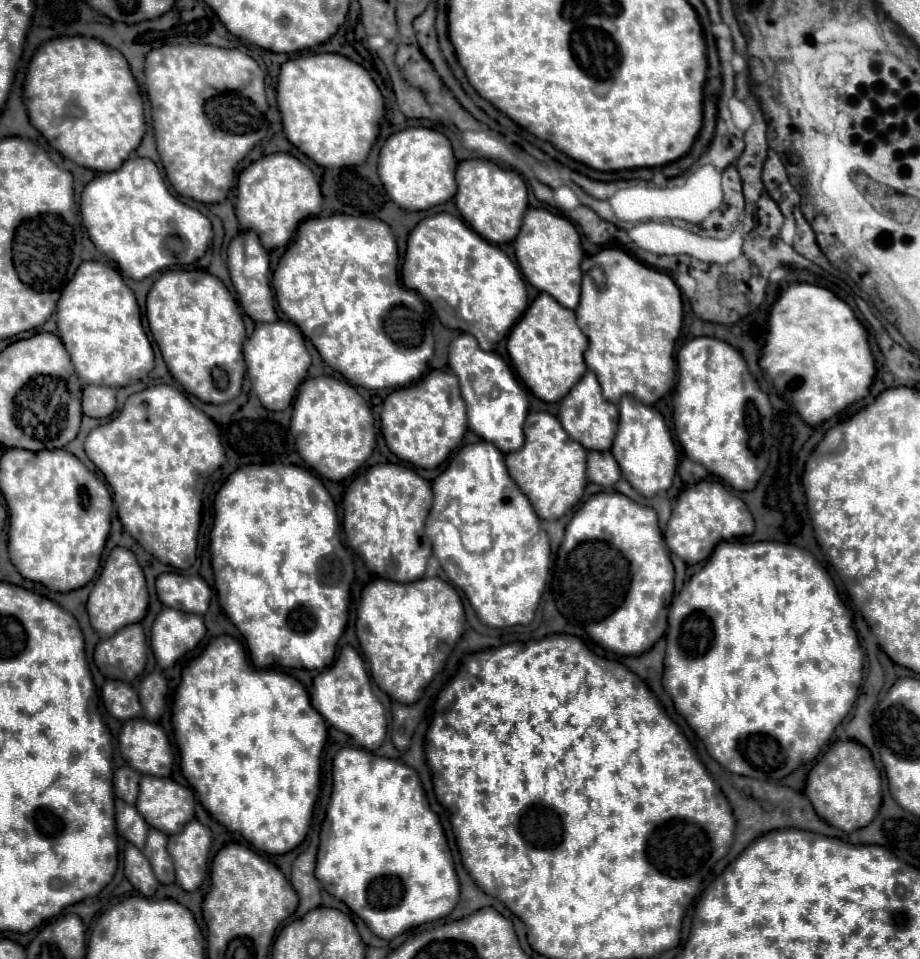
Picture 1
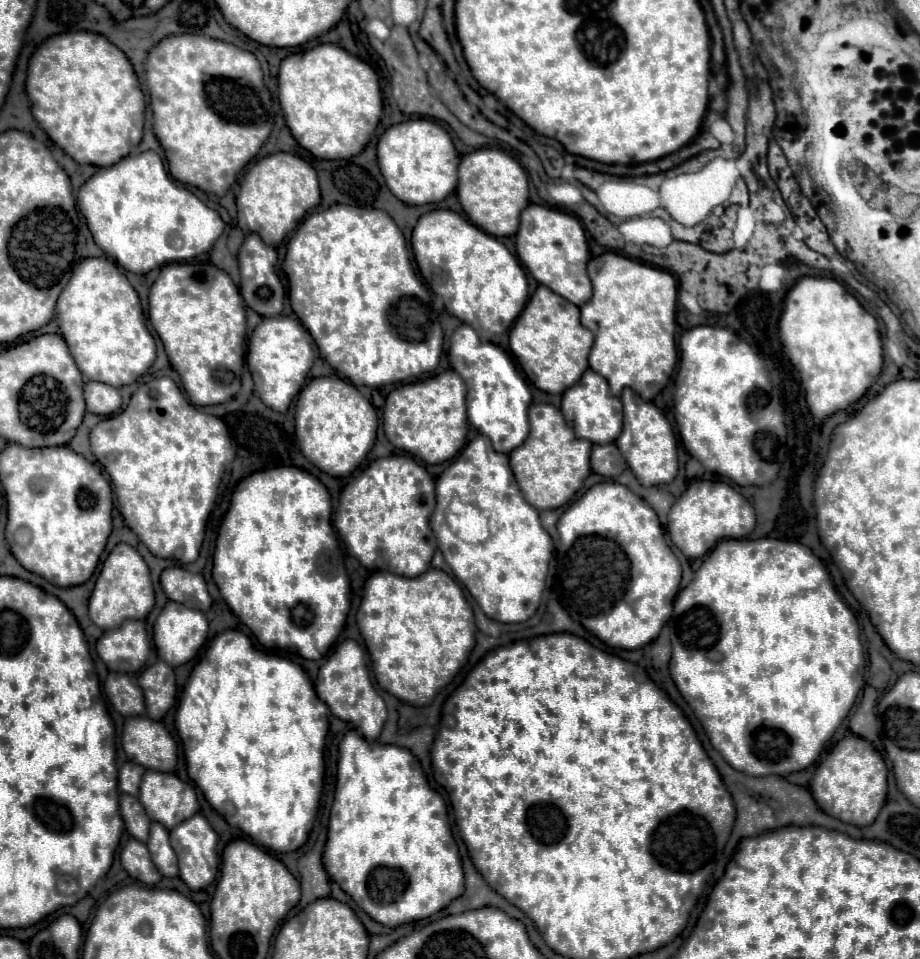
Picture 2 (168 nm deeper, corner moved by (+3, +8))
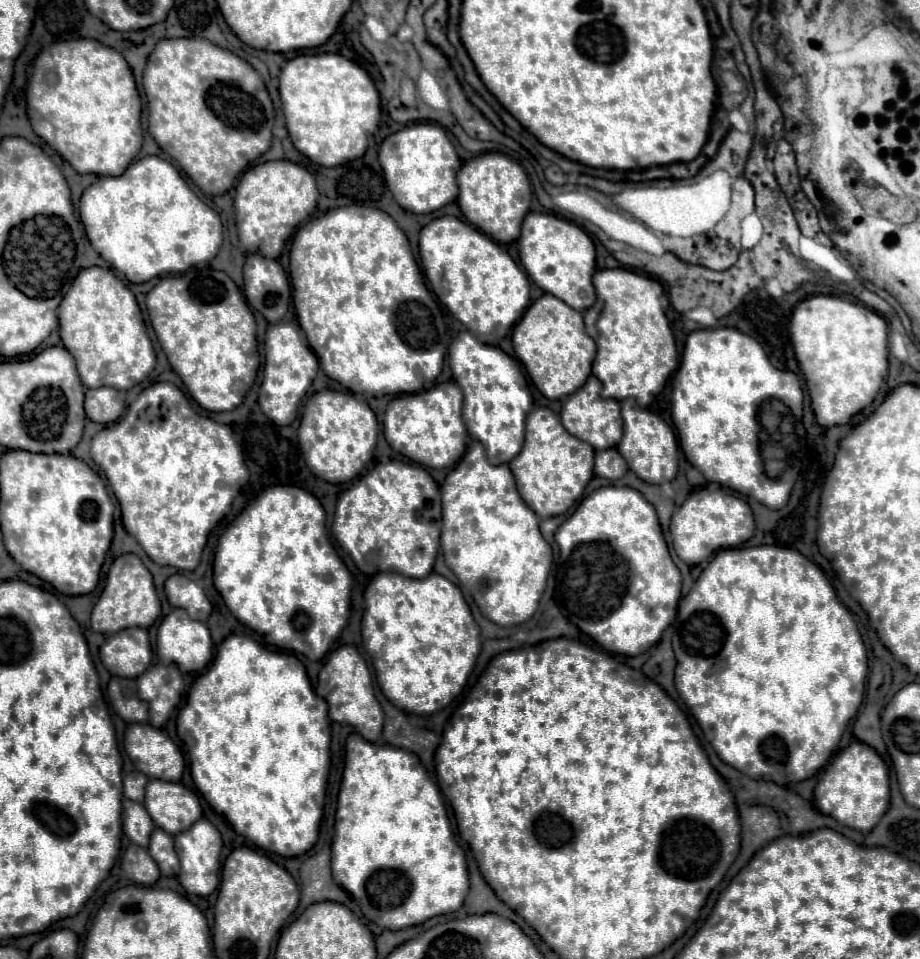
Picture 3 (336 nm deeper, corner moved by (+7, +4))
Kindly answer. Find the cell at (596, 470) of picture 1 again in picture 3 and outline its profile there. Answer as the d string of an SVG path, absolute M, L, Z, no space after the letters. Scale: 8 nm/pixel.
M616 448L596 452L596 464L594 464L596 476L608 478L608 480L618 480L626 474L626 470L628 470L628 466Z

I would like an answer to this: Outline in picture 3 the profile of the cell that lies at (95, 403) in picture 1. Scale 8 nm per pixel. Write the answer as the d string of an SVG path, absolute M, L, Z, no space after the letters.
M94 388L94 390L86 390L86 416L92 422L100 422L100 424L108 424L120 418L122 410L124 410L124 400L120 396L118 390L114 388Z

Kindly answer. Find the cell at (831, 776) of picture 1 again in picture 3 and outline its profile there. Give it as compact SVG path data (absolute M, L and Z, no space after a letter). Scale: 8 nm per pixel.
M854 740L826 766L822 778L814 788L814 802L822 814L832 816L848 828L868 834L890 804L890 782L884 760L868 744Z

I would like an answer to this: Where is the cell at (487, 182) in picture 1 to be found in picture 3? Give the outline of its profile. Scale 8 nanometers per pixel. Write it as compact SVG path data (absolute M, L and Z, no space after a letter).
M498 152L480 154L460 168L458 188L458 206L472 226L480 228L498 244L512 244L514 240L518 240L522 220L528 214L532 200L530 180L520 164Z

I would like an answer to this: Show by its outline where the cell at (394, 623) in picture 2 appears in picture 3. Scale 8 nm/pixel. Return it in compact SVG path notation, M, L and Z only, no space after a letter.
M382 572L368 584L364 600L366 612L362 618L362 640L384 696L396 708L418 716L446 708L462 692L482 650L480 628L474 622L460 588L436 572L420 580L398 572Z

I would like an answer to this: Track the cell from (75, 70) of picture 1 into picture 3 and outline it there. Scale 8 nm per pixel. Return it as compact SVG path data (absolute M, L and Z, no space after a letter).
M62 40L42 50L38 54L38 60L34 62L34 74L28 80L26 102L28 118L34 132L44 142L48 142L64 160L68 160L72 168L80 174L122 176L128 164L136 158L136 154L142 148L142 102L132 70L120 52L100 44L98 40Z

